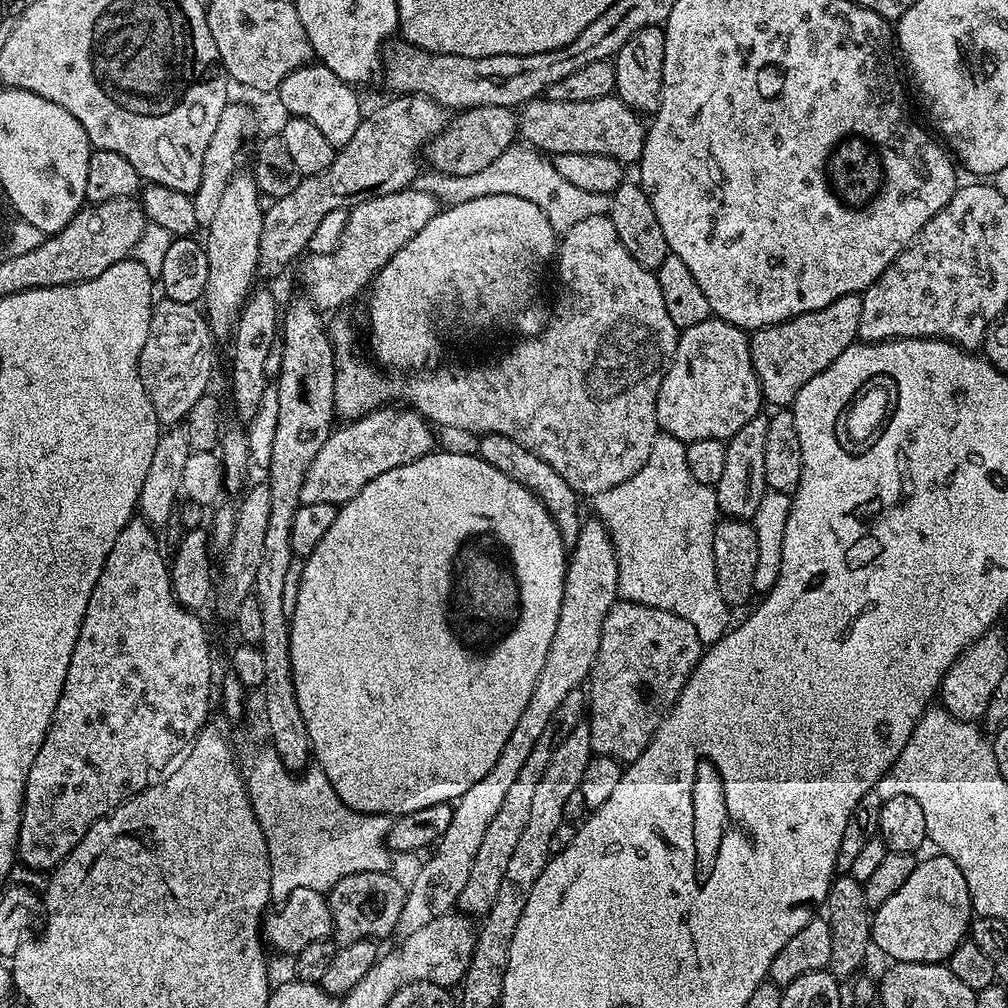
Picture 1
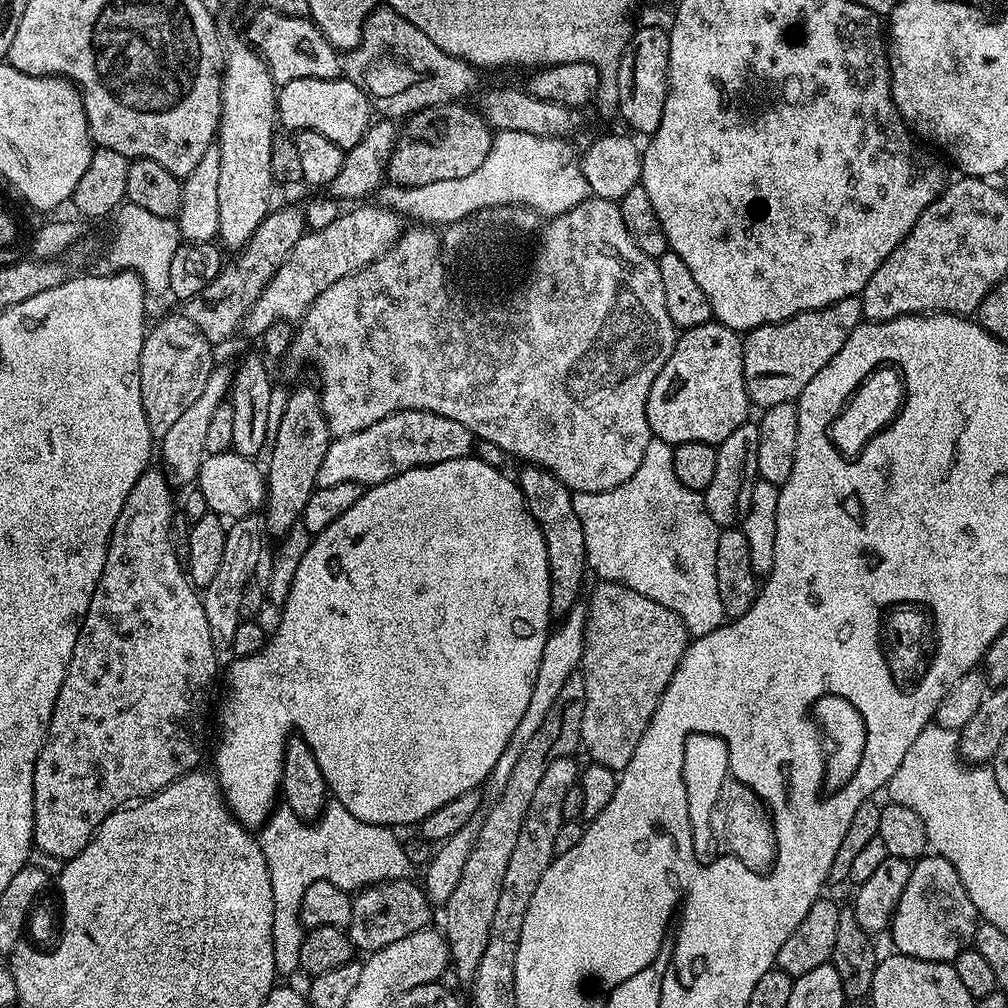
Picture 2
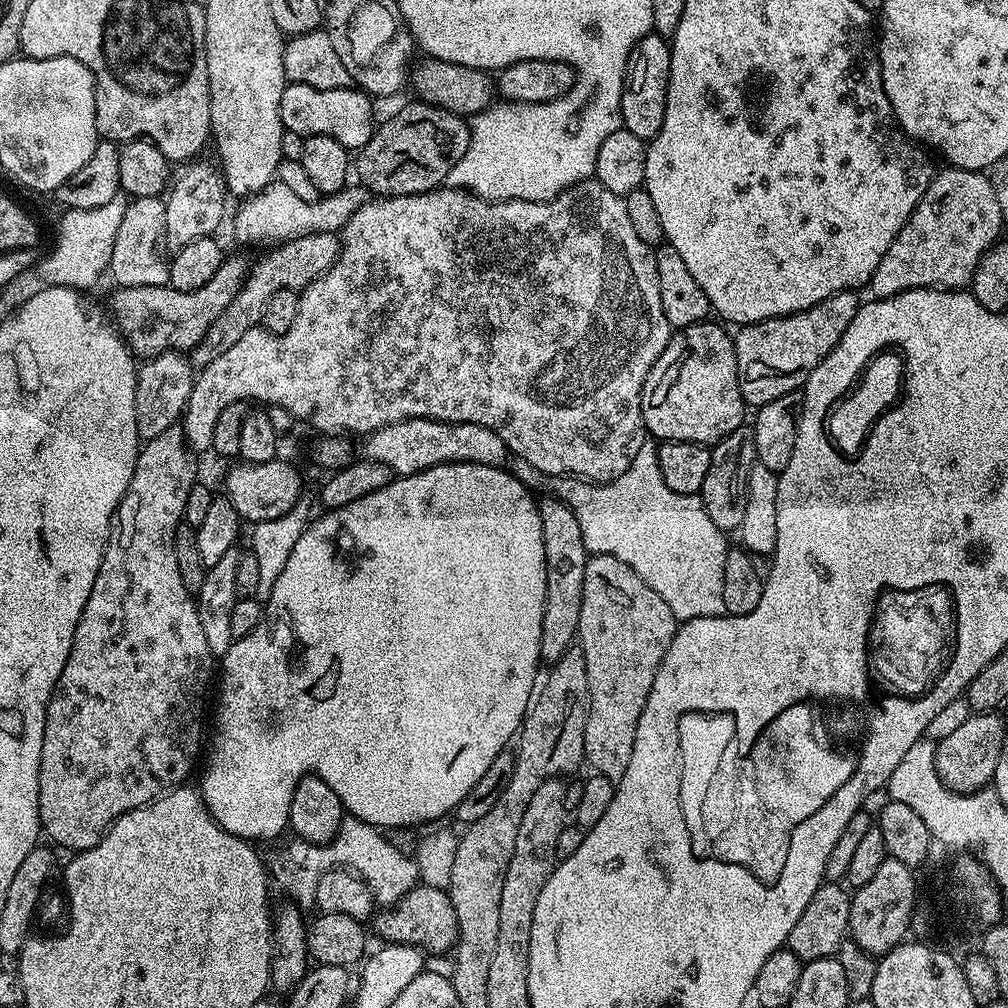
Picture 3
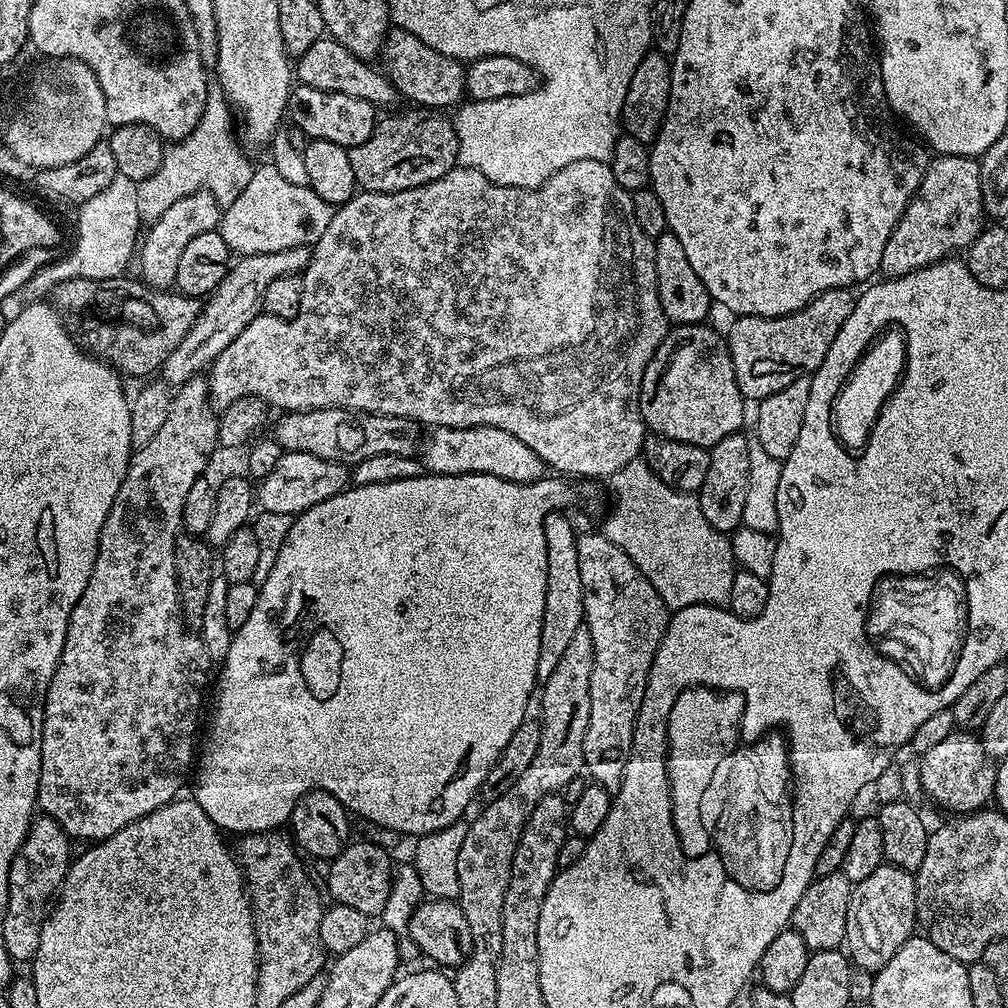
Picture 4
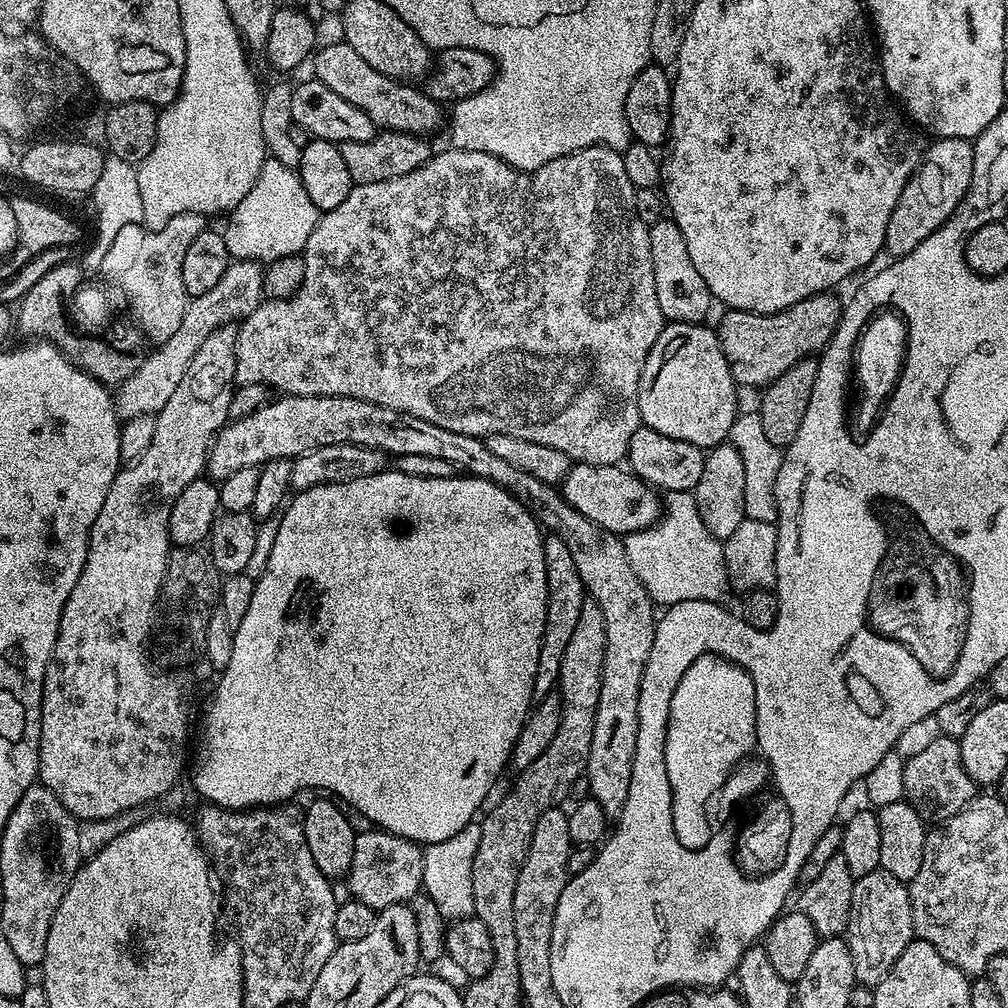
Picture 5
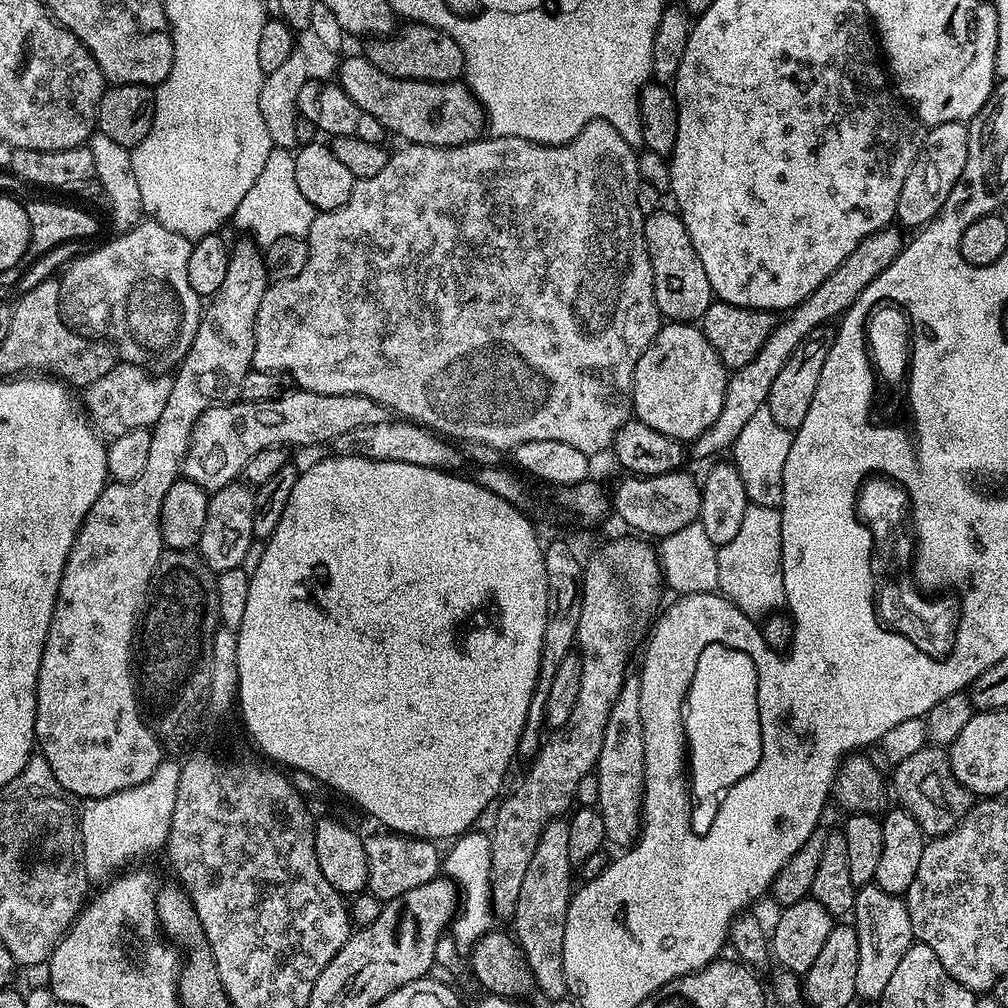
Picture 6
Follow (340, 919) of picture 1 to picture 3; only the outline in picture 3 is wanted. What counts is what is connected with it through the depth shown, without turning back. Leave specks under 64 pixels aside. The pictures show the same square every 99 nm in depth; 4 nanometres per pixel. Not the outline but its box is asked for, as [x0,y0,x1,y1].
[375,882,458,954]

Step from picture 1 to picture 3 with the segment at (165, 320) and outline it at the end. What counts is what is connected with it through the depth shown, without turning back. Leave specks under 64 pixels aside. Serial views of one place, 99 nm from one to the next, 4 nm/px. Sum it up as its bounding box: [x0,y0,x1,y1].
[136,350,194,441]

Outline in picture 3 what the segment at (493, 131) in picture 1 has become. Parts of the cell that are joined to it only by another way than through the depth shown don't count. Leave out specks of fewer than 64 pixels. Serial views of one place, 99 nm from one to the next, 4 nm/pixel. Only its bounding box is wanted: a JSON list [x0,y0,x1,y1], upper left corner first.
[354,102,468,198]

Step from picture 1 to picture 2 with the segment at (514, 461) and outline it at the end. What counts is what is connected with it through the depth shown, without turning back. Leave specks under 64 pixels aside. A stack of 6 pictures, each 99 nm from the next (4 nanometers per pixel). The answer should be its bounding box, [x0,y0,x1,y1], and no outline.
[518,463,588,618]

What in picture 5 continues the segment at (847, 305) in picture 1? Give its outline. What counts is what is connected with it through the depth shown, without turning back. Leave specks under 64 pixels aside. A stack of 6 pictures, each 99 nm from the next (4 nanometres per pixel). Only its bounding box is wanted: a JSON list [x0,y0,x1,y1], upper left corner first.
[718,292,842,390]

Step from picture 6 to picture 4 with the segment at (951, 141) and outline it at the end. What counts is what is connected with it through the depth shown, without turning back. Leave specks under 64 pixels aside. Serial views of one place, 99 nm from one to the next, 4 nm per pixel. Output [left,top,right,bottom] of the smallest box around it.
[879,155,986,278]

